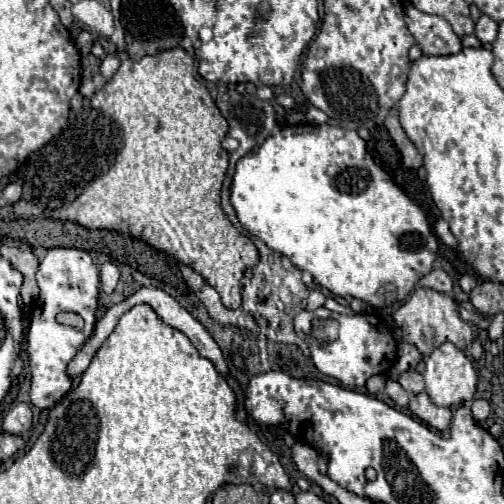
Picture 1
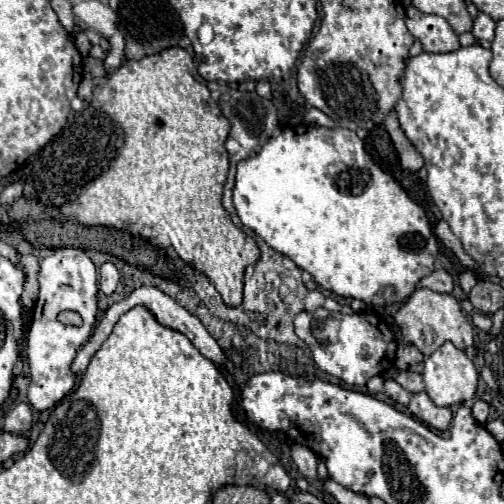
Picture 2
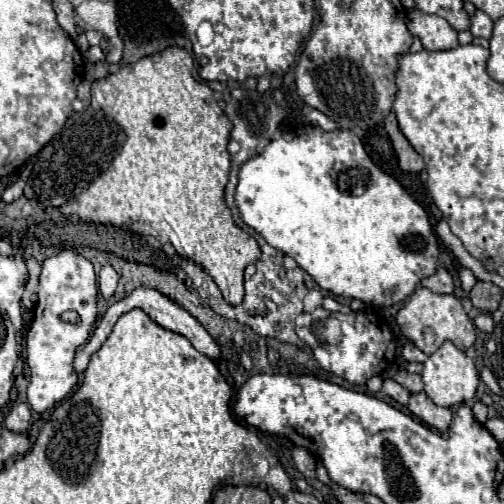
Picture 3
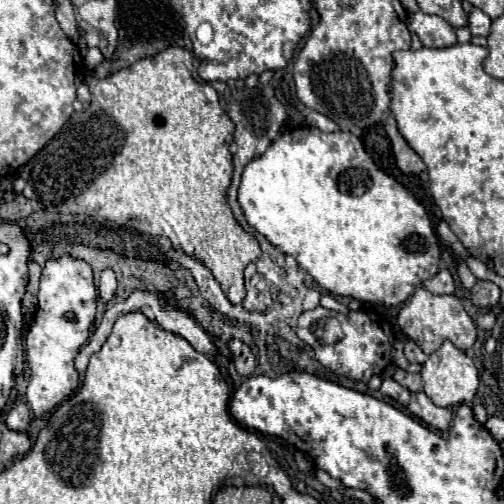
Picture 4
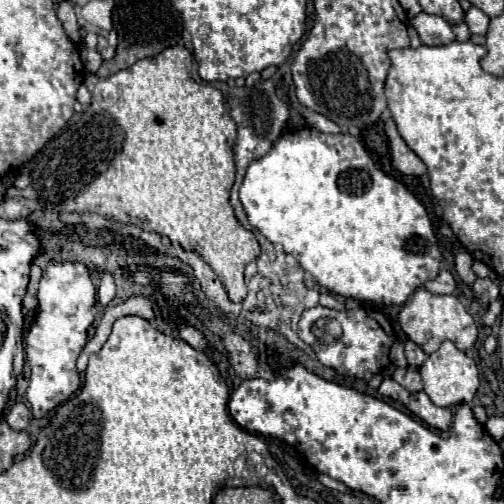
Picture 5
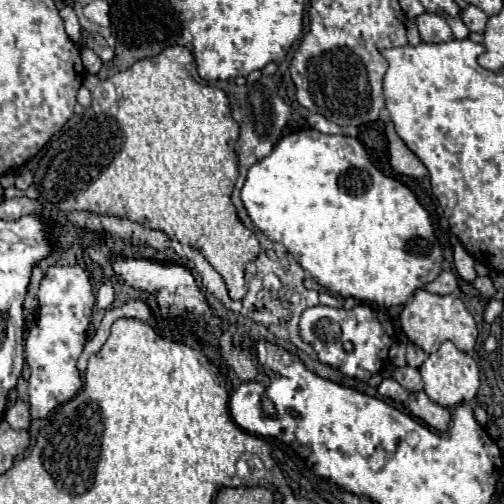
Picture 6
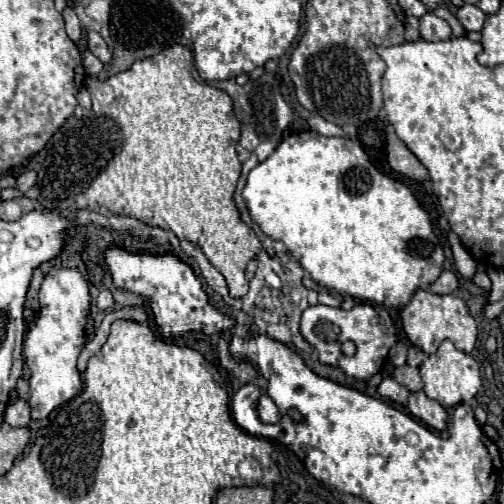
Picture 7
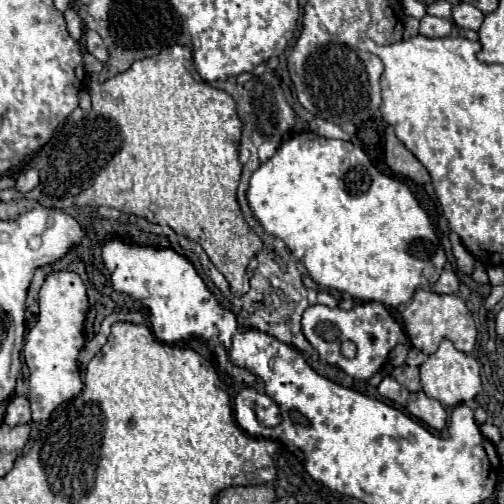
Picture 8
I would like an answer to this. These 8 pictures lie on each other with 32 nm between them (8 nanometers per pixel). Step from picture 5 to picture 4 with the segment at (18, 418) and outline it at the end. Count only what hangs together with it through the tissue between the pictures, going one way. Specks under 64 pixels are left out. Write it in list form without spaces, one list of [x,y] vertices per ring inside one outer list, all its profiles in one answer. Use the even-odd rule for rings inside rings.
[[[24,402],[14,404],[14,408],[6,416],[6,426],[10,430],[16,430],[16,432],[26,432],[28,424],[30,424],[30,408],[28,408],[28,404],[24,404]]]

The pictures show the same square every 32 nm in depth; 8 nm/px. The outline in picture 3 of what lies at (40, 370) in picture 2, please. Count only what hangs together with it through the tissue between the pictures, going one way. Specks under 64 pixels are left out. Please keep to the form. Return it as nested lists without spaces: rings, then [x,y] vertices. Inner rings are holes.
[[[62,250],[42,262],[38,304],[34,310],[34,322],[26,334],[26,360],[32,374],[28,384],[28,402],[38,414],[52,410],[64,396],[74,390],[78,382],[72,360],[76,356],[76,348],[88,340],[90,330],[96,322],[96,296],[96,272],[92,262],[82,254],[74,250]],[[66,310],[76,310],[82,322],[62,322],[60,314]]]

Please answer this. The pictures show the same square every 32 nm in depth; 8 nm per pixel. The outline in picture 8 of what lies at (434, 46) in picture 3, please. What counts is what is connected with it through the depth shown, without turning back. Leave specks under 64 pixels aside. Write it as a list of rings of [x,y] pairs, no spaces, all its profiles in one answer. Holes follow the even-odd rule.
[[[426,14],[420,20],[420,34],[426,38],[444,38],[444,36],[452,34],[452,24],[444,18],[436,18],[436,16]]]

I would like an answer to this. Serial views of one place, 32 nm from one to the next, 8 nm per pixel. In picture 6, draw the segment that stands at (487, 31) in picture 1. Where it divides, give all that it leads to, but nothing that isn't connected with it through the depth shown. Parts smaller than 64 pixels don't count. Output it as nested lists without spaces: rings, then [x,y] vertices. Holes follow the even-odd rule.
[[[468,6],[466,10],[462,10],[460,18],[468,26],[470,32],[480,32],[480,34],[484,32],[486,22],[488,22],[488,16],[480,8],[476,8],[476,6]]]

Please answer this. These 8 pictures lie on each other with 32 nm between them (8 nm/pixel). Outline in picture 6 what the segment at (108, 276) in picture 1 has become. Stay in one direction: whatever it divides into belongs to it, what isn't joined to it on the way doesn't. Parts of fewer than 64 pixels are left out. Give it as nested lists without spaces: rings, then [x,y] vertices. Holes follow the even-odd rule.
[[[103,281],[96,296],[96,307],[106,310],[112,306],[115,299],[115,291],[109,281]]]

